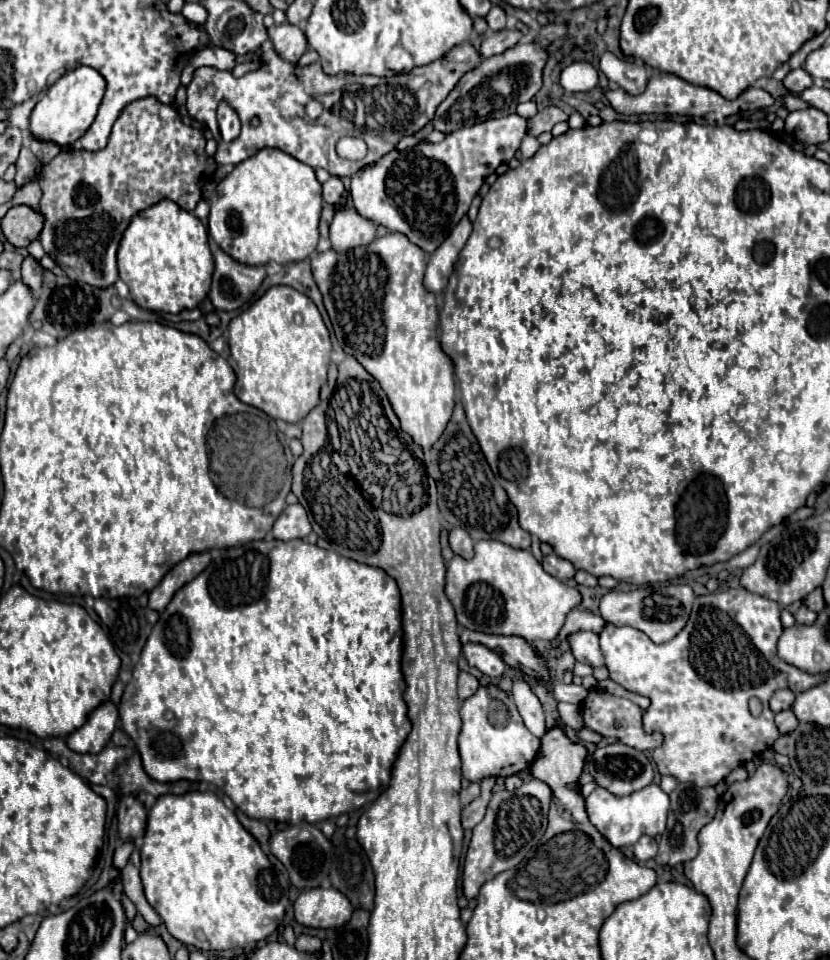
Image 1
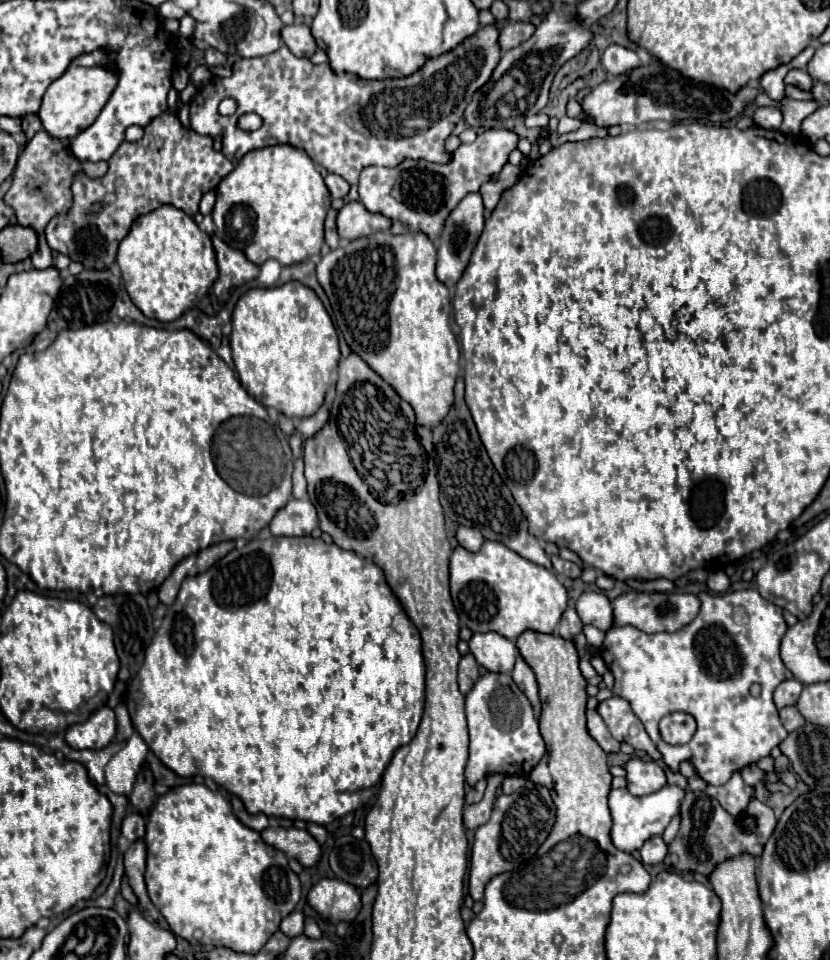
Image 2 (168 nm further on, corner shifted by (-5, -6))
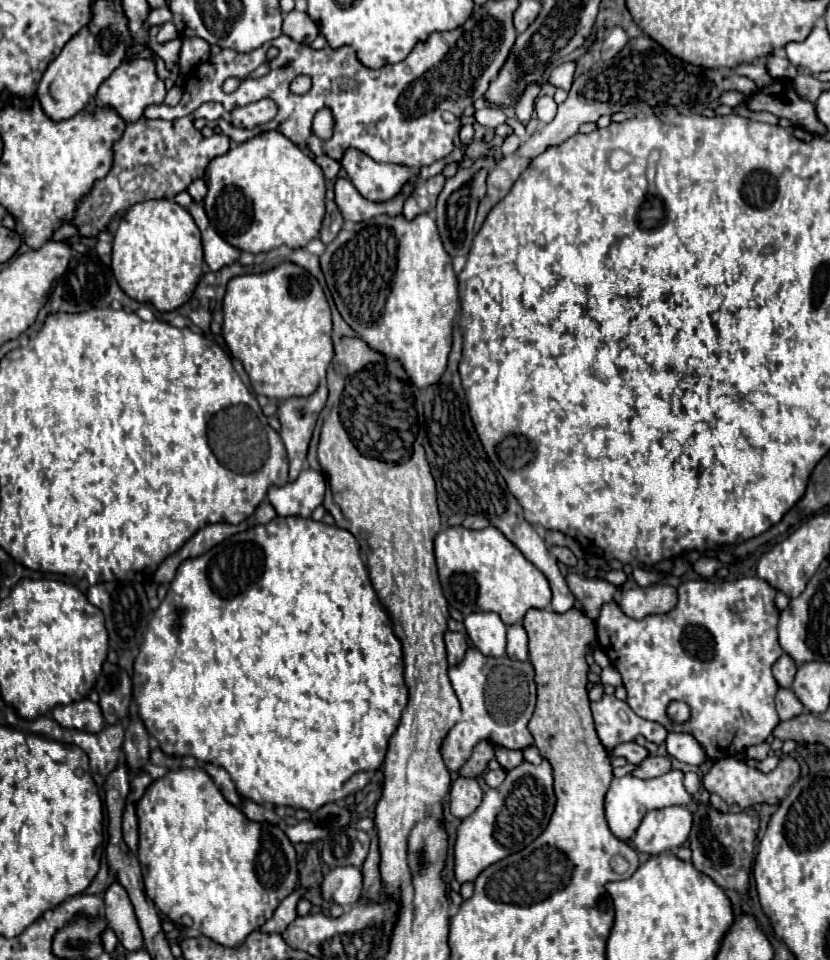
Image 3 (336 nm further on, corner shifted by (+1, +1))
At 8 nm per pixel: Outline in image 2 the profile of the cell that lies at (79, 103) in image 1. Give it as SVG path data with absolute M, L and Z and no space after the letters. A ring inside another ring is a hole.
M106 50L80 54L70 62L66 72L48 86L44 94L44 100L38 112L44 130L50 136L60 140L70 140L78 136L84 128L88 128L96 120L96 116L108 102L110 94L114 92L116 84L118 84L118 70L112 66L110 54Z

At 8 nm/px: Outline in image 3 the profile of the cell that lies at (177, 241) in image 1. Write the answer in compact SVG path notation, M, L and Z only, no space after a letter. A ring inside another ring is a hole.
M168 199L132 205L114 233L112 271L122 291L134 301L150 303L158 311L174 311L184 305L204 273L202 239L192 215Z

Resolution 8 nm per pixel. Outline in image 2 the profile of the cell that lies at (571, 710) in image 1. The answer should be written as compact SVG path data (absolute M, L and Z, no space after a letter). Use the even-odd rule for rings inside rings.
M588 710L588 712L586 712L586 718L588 718L588 732L590 732L590 736L592 736L606 752L612 752L612 754L614 754L614 752L620 752L620 742L610 736L610 732L606 730L606 724L604 724L604 720L600 718L600 714L598 714L596 710Z

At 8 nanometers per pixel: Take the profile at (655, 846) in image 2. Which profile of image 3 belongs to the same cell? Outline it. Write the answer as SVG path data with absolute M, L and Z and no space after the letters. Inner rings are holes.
M672 805L646 813L634 835L634 847L642 853L656 855L680 847L690 833L692 817L686 807Z

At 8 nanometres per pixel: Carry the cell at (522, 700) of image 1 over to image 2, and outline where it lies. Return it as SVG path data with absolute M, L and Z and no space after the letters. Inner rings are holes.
M518 654L516 658L516 664L512 668L512 678L516 680L516 684L524 690L524 694L528 696L528 700L532 702L534 706L534 712L538 716L540 712L540 700L538 700L538 684L536 684L536 676L532 672L532 668L524 662L524 658Z

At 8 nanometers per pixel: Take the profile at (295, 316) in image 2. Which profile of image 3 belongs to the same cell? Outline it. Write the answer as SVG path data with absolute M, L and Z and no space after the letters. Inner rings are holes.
M282 263L266 273L238 275L228 283L222 311L224 341L232 357L236 357L244 365L256 395L266 395L276 401L284 401L290 397L308 397L316 391L322 379L325 381L328 363L334 357L332 319L320 283L308 271L294 263Z

